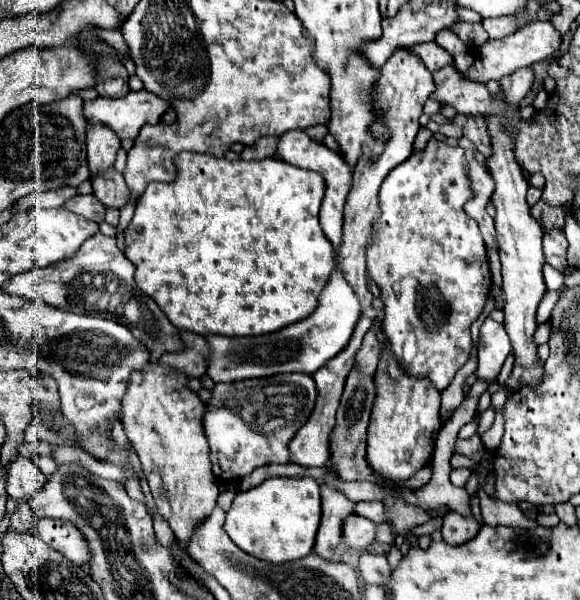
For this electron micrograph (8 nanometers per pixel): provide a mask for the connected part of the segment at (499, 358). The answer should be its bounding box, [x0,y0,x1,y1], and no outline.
[476,317,512,379]

